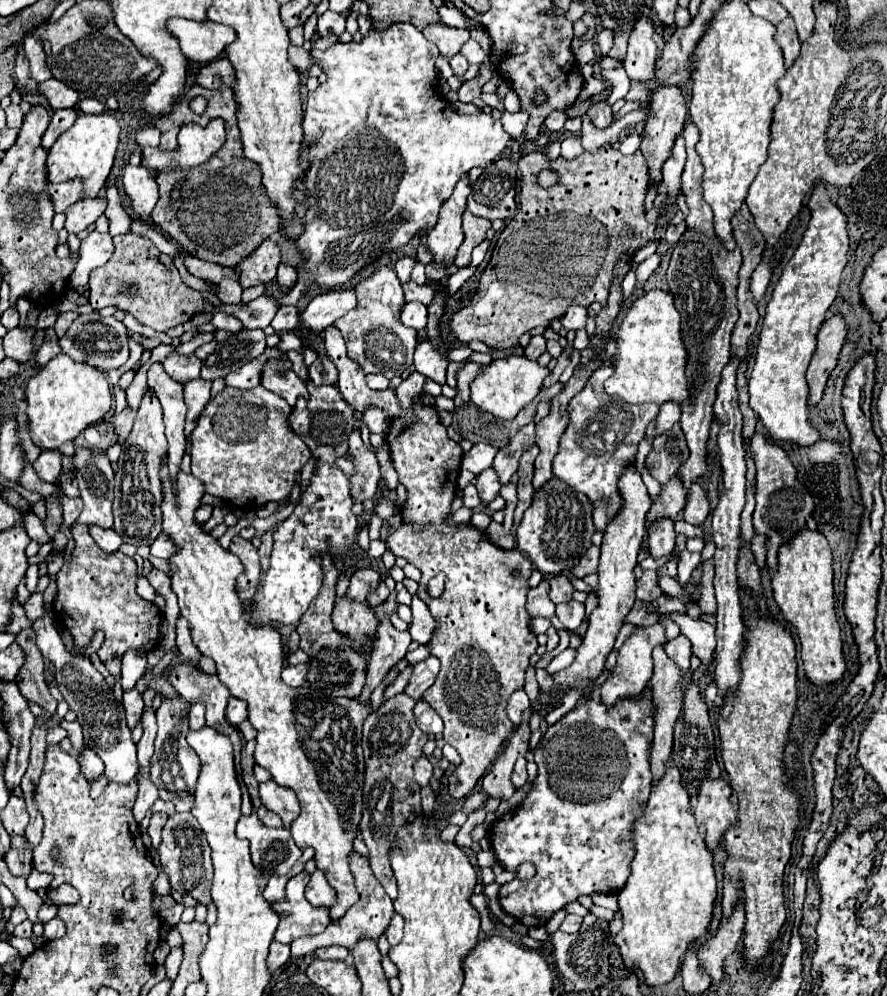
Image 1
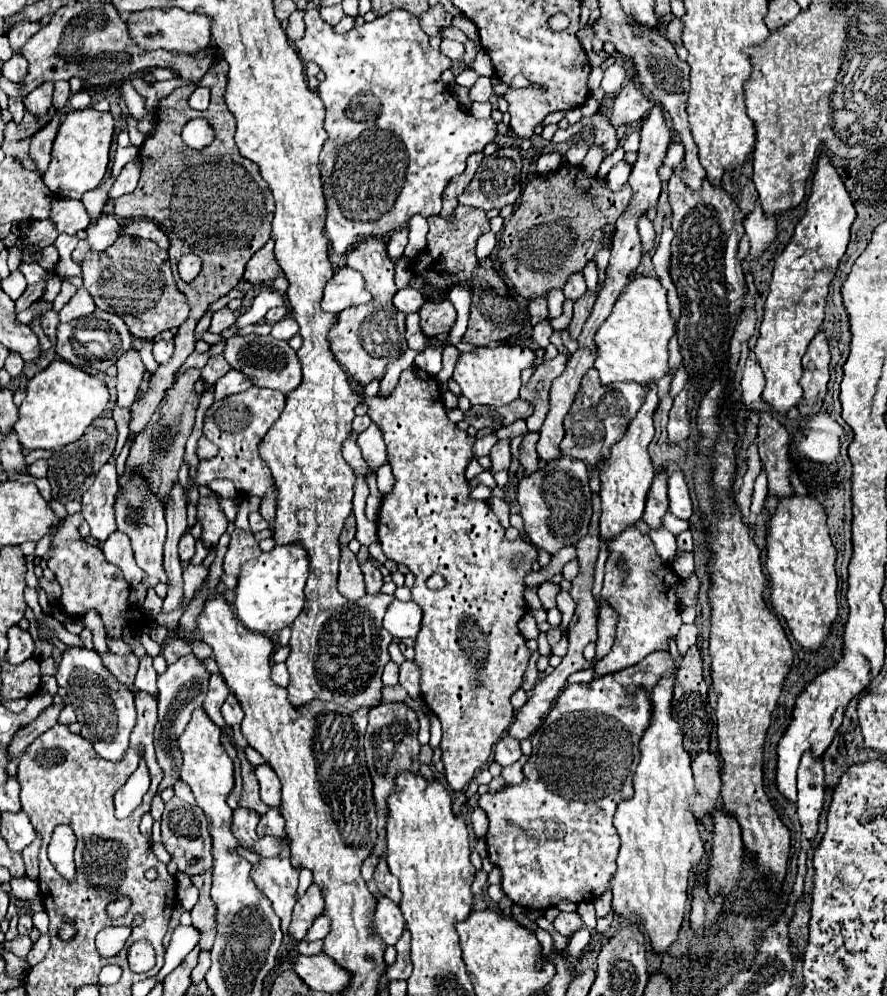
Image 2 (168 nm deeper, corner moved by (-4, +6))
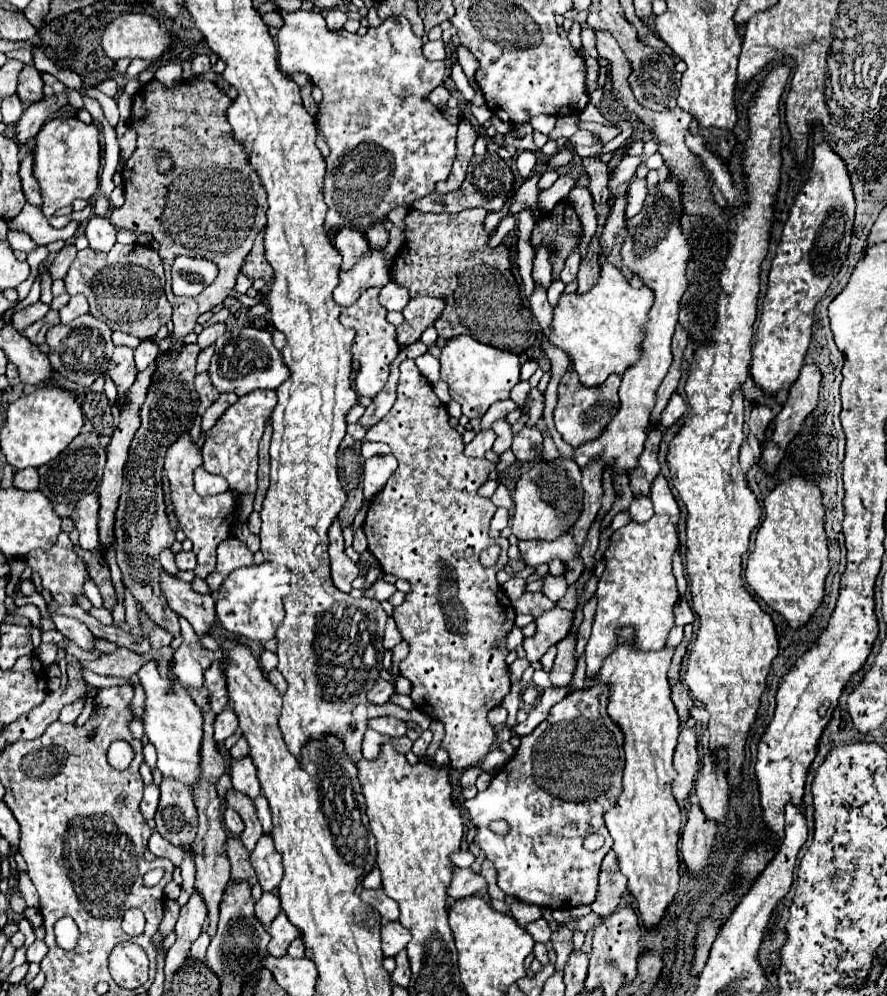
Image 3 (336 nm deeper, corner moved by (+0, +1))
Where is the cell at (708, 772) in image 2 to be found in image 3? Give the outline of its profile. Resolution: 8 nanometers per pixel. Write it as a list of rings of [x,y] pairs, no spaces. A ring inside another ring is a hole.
[[[690,727],[682,729],[682,733],[678,737],[678,745],[674,751],[674,767],[678,771],[678,777],[672,783],[672,791],[680,805],[690,797],[694,781],[698,777],[698,769],[700,769],[698,737],[696,737],[694,729],[690,729]]]

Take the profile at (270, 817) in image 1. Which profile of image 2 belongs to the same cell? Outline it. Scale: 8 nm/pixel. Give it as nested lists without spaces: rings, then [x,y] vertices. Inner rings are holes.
[[[270,808],[270,810],[260,818],[258,836],[274,836],[274,838],[280,838],[280,840],[286,838],[284,820],[282,820],[282,816],[278,816],[278,810],[276,810],[276,808]]]

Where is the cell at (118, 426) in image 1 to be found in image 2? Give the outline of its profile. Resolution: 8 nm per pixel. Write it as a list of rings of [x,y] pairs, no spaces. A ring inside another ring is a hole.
[[[128,350],[124,352],[118,360],[116,360],[116,396],[118,396],[118,406],[122,408],[130,408],[130,404],[136,400],[138,396],[138,388],[140,382],[144,378],[144,364],[138,356],[136,350]]]

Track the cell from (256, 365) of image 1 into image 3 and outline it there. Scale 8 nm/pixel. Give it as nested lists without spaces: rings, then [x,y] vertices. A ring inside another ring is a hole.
[[[222,393],[222,395],[206,409],[206,413],[202,415],[202,437],[200,437],[200,441],[204,441],[206,431],[218,421],[218,417],[220,417],[236,399],[238,399],[238,397],[236,397],[234,393]]]

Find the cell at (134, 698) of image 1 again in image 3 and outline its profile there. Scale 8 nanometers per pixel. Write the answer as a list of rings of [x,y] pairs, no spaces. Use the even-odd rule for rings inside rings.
[[[50,615],[50,619],[54,621],[56,629],[66,635],[66,639],[74,641],[74,643],[76,643],[78,647],[82,647],[84,651],[92,651],[92,649],[94,649],[96,637],[90,633],[90,629],[88,629],[84,623],[80,623],[78,619],[62,617],[62,615]]]

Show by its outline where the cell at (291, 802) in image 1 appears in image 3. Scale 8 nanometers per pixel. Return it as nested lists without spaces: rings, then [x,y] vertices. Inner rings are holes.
[[[244,757],[242,761],[232,761],[230,775],[232,775],[234,789],[246,793],[252,799],[256,799],[256,797],[262,795],[260,781],[256,777],[256,765],[254,765],[254,761],[250,757]]]

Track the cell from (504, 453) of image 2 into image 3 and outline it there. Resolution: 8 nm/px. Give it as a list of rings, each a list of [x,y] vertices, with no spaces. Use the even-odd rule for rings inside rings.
[[[500,419],[500,421],[496,421],[496,423],[492,425],[492,429],[494,429],[494,433],[496,433],[496,443],[494,443],[492,451],[494,451],[496,455],[502,455],[502,453],[508,451],[510,445],[512,445],[512,437],[514,437],[512,427],[510,427],[504,419]]]

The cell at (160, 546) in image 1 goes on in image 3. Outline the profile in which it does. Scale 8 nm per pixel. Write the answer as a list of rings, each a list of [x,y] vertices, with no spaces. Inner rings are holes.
[[[180,551],[176,553],[176,565],[178,569],[194,569],[196,567],[196,557],[192,551]]]

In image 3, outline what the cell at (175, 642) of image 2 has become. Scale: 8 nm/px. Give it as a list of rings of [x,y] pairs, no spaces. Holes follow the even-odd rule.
[[[154,629],[148,639],[150,639],[154,649],[160,649],[160,647],[166,647],[166,645],[172,643],[172,635],[166,633],[166,629]]]

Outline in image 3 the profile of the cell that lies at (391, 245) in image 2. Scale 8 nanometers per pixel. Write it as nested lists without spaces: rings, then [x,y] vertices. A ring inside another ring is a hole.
[[[382,223],[372,225],[366,231],[366,239],[370,241],[370,247],[386,247],[388,245],[388,231],[386,231],[386,227]]]

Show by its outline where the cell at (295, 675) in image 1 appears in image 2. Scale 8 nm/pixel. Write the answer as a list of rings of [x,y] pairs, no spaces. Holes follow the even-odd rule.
[[[274,664],[272,666],[272,682],[286,688],[288,686],[288,670],[286,664]]]

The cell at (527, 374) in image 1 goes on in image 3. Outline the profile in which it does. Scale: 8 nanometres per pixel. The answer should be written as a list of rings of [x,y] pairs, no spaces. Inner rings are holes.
[[[468,335],[448,339],[446,347],[442,347],[440,363],[440,377],[448,383],[452,399],[462,405],[462,413],[470,419],[482,417],[494,401],[508,399],[512,387],[520,381],[520,359],[516,353],[478,343]]]

